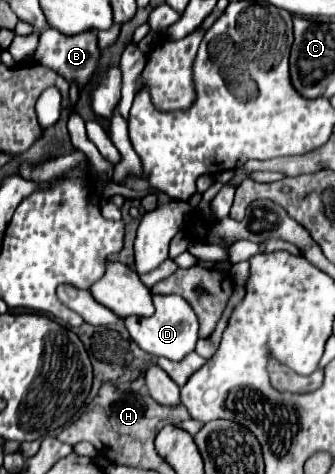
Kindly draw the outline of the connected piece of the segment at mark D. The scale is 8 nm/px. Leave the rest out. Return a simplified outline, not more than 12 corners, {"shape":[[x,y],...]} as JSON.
{"shape":[[153,294],[153,316],[125,328],[151,356],[195,350],[197,316],[181,296]]}

